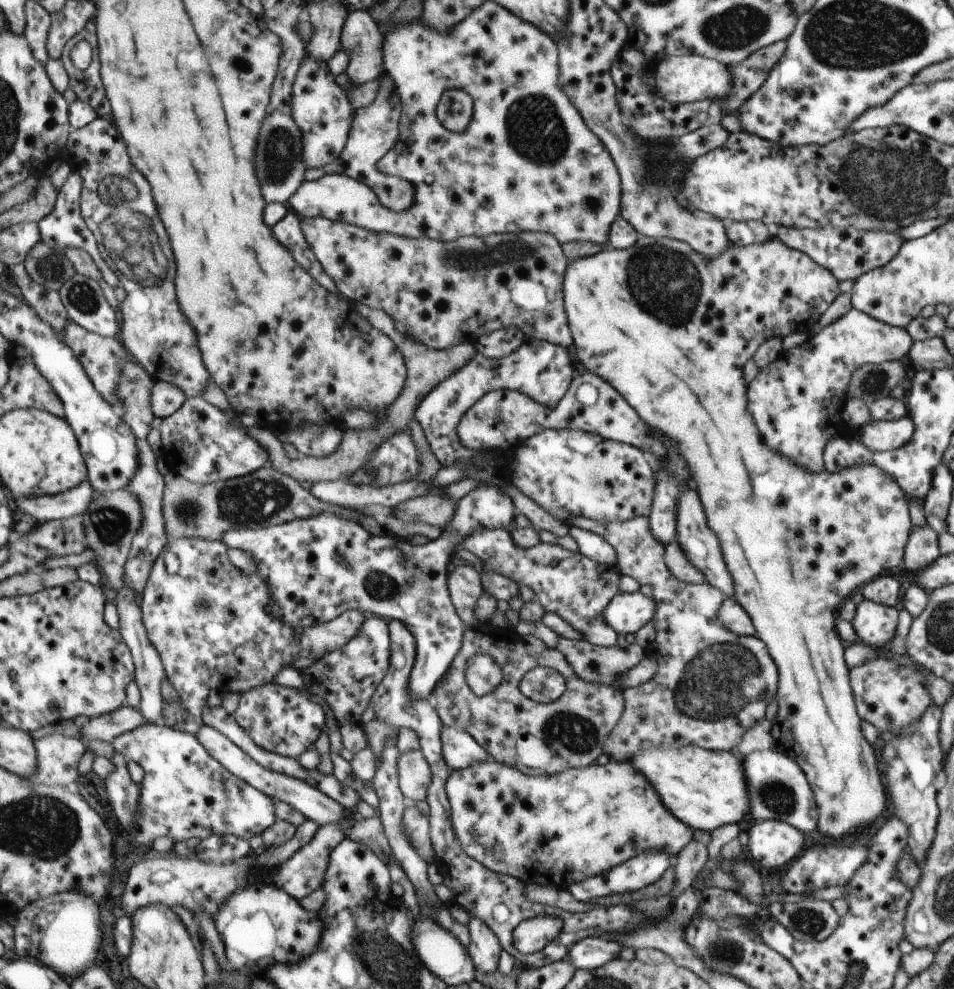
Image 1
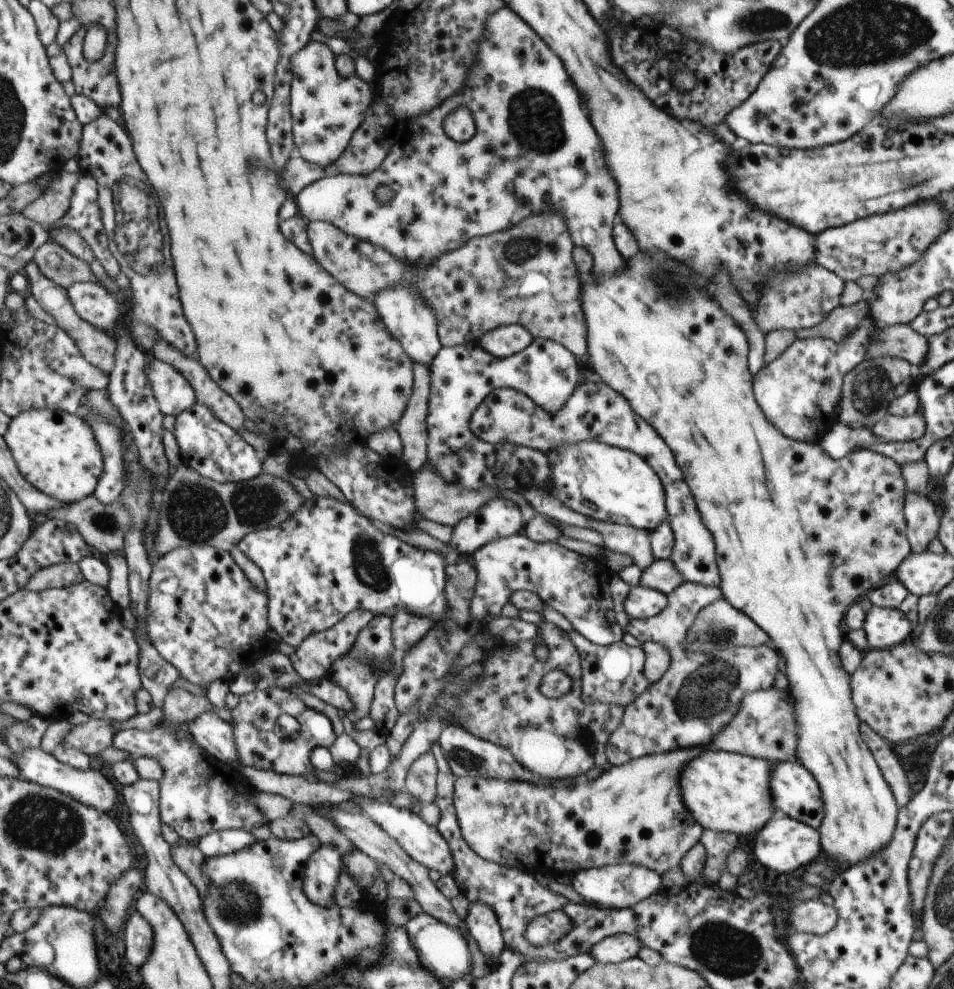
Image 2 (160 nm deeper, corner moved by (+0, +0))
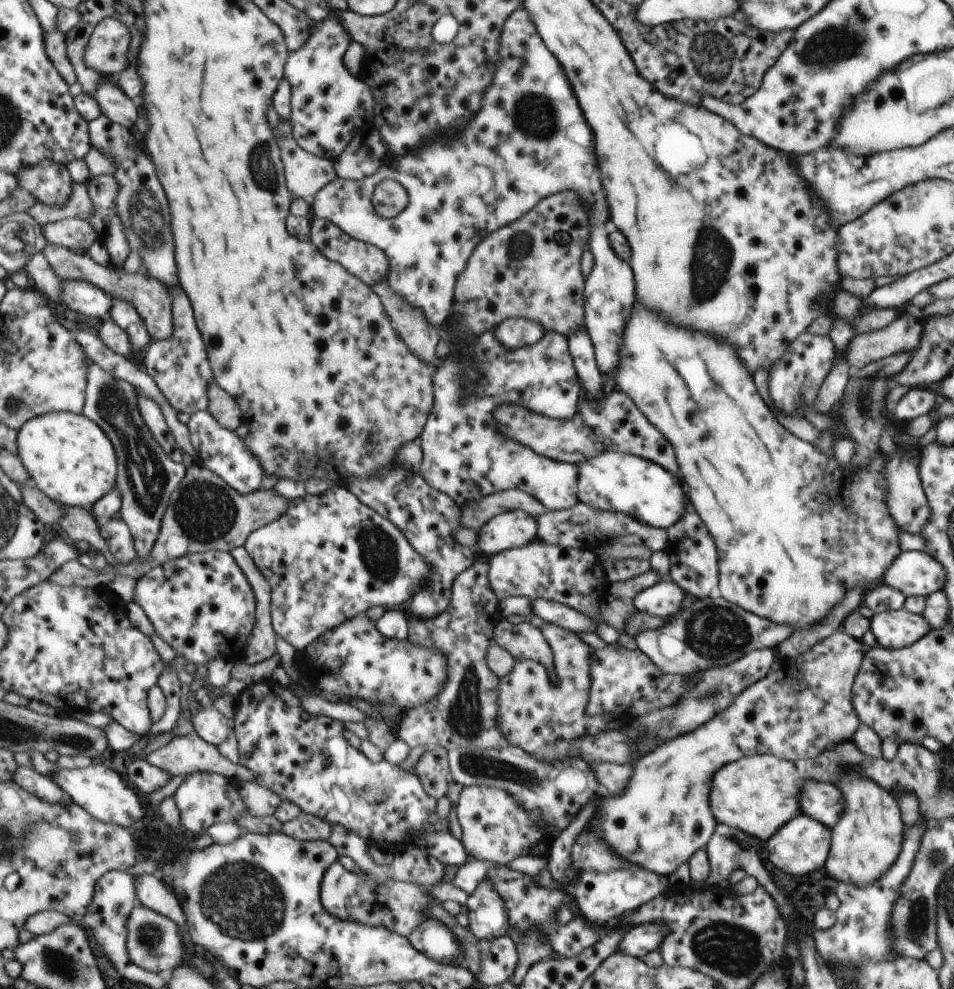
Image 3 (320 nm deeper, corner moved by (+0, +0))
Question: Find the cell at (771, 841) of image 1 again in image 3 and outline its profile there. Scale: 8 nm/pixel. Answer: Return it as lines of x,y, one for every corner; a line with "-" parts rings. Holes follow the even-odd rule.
798,815
791,818
790,822
775,830
770,838
767,838
767,858
769,862
779,868
781,872
787,874
811,874
813,870
821,868
821,864
826,862
829,853
829,830
826,826
807,815

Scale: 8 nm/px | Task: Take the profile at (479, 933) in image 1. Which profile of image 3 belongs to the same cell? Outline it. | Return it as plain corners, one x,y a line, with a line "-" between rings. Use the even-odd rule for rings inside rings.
489,880
479,882
479,886
467,897
467,929
481,940
493,940
505,935
509,926
503,899

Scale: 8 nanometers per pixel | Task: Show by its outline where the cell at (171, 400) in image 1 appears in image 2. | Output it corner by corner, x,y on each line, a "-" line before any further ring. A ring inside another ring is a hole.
150,358
148,377
164,414
177,417
197,404
198,396
190,380
171,363

